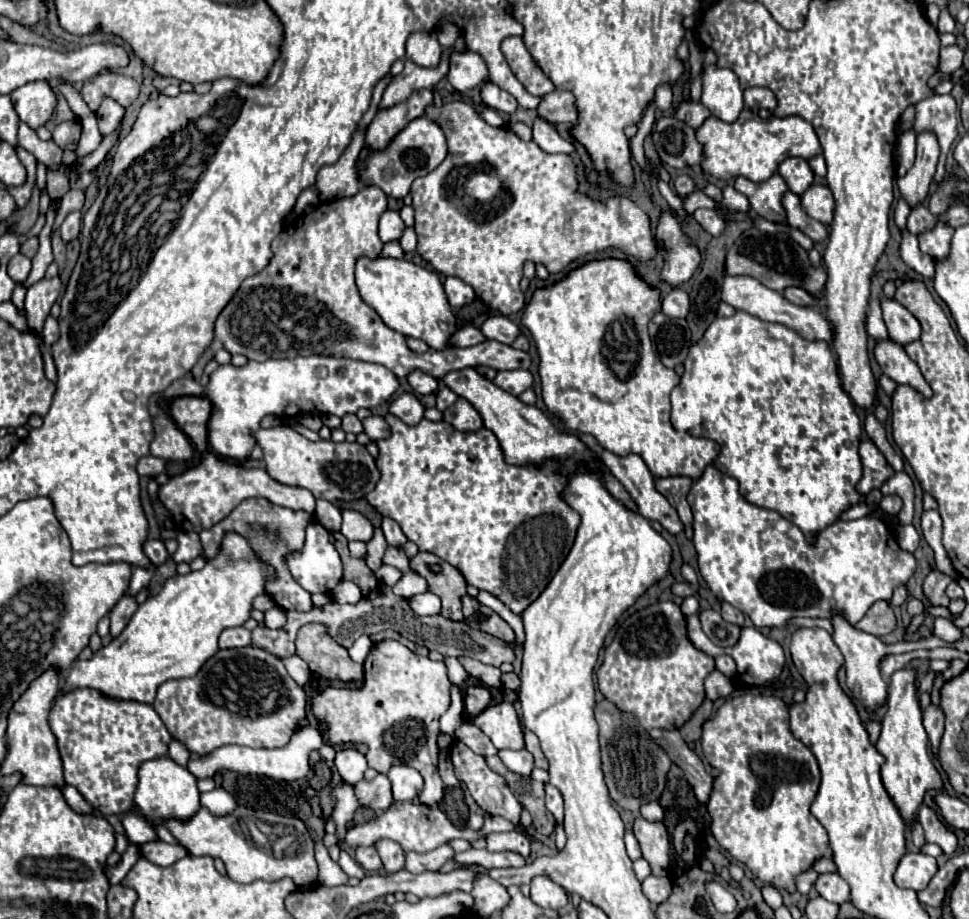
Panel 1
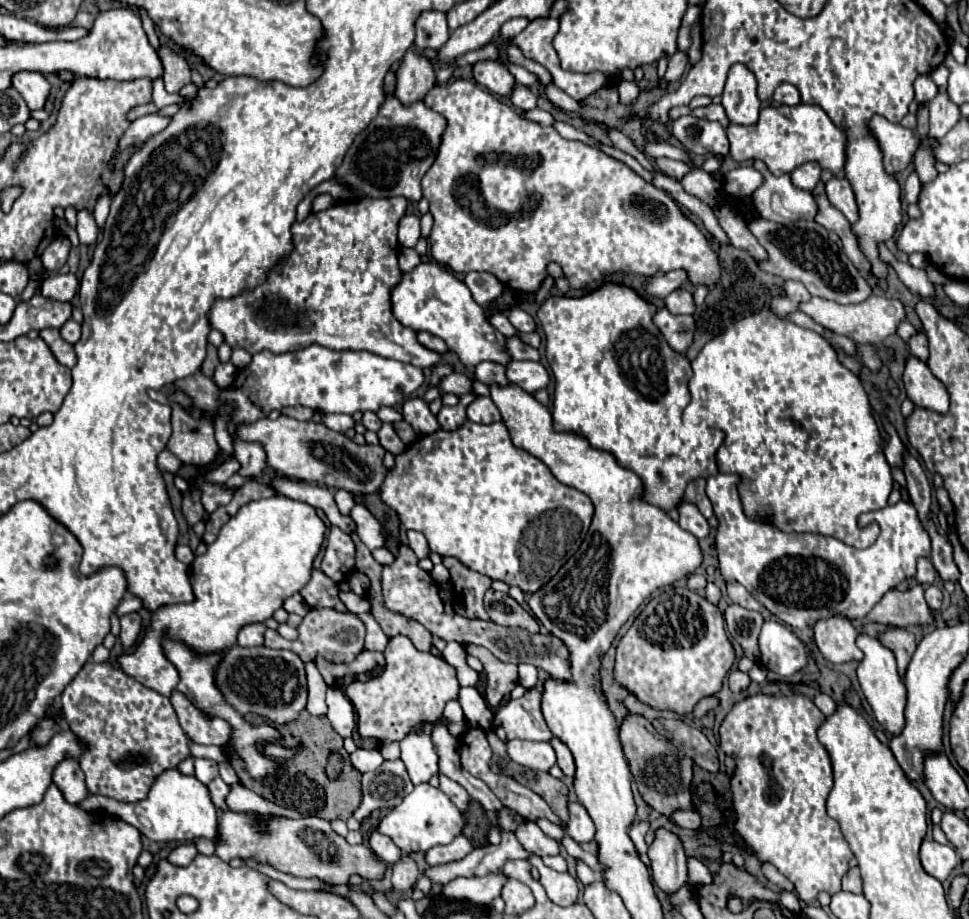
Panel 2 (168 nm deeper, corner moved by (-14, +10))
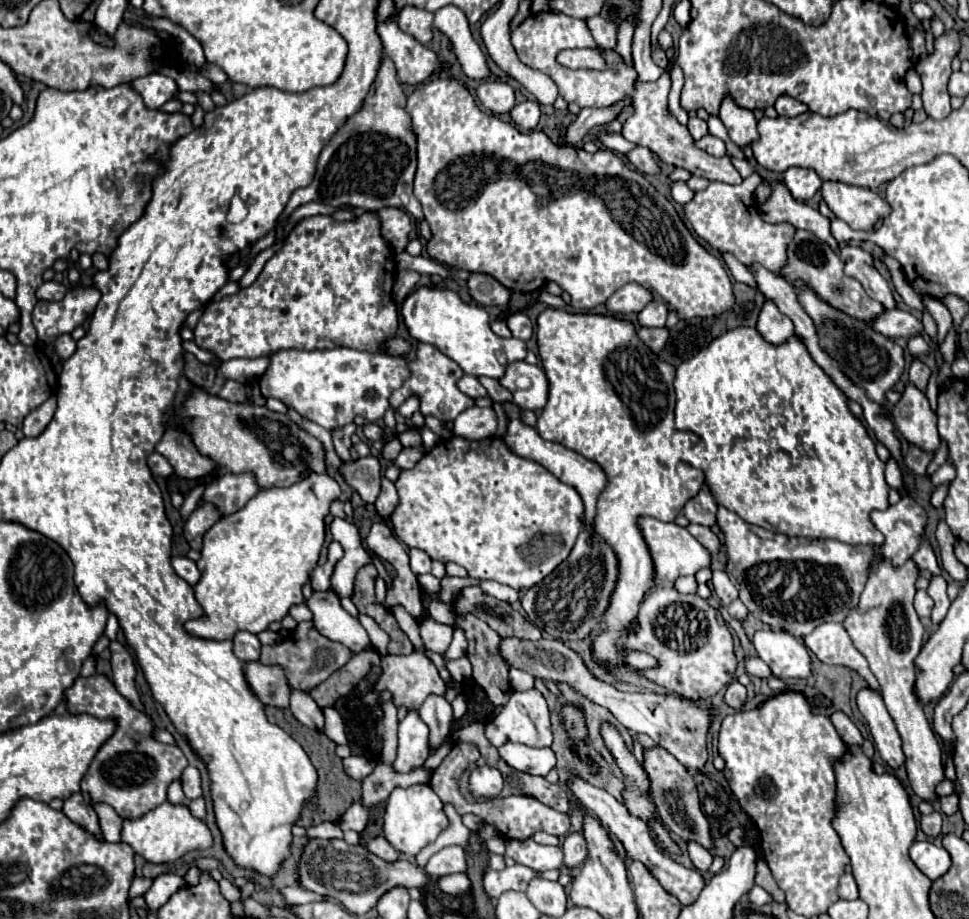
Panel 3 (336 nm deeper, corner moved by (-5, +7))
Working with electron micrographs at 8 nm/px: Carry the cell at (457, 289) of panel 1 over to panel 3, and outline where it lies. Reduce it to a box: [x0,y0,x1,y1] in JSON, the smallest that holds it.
[467,273,511,307]

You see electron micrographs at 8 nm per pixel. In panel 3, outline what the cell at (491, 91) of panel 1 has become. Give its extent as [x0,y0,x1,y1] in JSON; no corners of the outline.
[511,101,539,131]

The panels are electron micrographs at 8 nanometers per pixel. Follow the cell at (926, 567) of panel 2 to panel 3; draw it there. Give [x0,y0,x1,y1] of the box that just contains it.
[913,541,941,575]

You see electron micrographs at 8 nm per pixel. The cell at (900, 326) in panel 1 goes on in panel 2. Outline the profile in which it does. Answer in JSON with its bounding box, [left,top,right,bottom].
[908,330,928,362]

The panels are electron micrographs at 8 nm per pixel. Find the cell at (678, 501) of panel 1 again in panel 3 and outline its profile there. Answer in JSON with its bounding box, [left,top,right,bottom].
[683,487,717,527]

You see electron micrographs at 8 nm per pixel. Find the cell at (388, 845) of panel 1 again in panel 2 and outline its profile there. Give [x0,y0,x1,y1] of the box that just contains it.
[392,854,418,894]

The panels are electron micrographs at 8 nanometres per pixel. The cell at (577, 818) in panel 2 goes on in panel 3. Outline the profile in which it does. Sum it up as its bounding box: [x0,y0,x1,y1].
[563,831,589,867]

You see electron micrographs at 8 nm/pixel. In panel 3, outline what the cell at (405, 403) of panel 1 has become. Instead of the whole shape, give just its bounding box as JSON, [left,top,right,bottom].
[399,425,421,447]

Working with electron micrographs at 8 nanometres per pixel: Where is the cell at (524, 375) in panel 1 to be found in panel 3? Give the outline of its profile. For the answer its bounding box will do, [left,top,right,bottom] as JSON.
[499,361,549,411]

